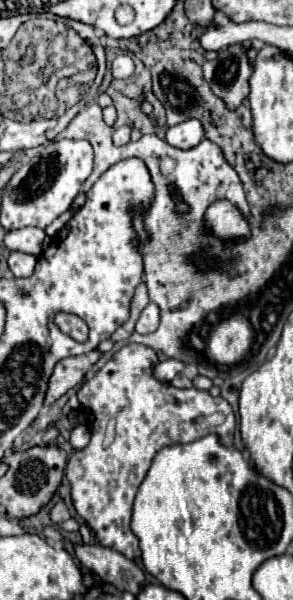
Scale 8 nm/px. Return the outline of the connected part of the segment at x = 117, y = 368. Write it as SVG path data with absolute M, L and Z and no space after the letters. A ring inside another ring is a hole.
M130 343L122 347L118 353L112 355L112 359L90 379L86 381L78 391L78 401L82 411L88 415L86 425L90 427L92 439L86 449L76 451L66 467L66 477L72 487L72 501L78 511L78 515L90 525L90 529L96 533L98 543L104 547L112 547L120 551L128 559L140 559L140 547L136 535L130 531L130 515L132 515L132 503L136 497L136 491L152 463L152 457L166 445L174 443L190 443L204 435L218 435L220 441L228 447L234 439L236 419L230 403L222 397L212 397L208 391L200 391L196 387L190 389L178 389L170 383L162 383L154 377L154 357L156 351L150 347ZM160 405L160 417L148 417L154 409ZM110 423L114 423L114 433L110 435Z

